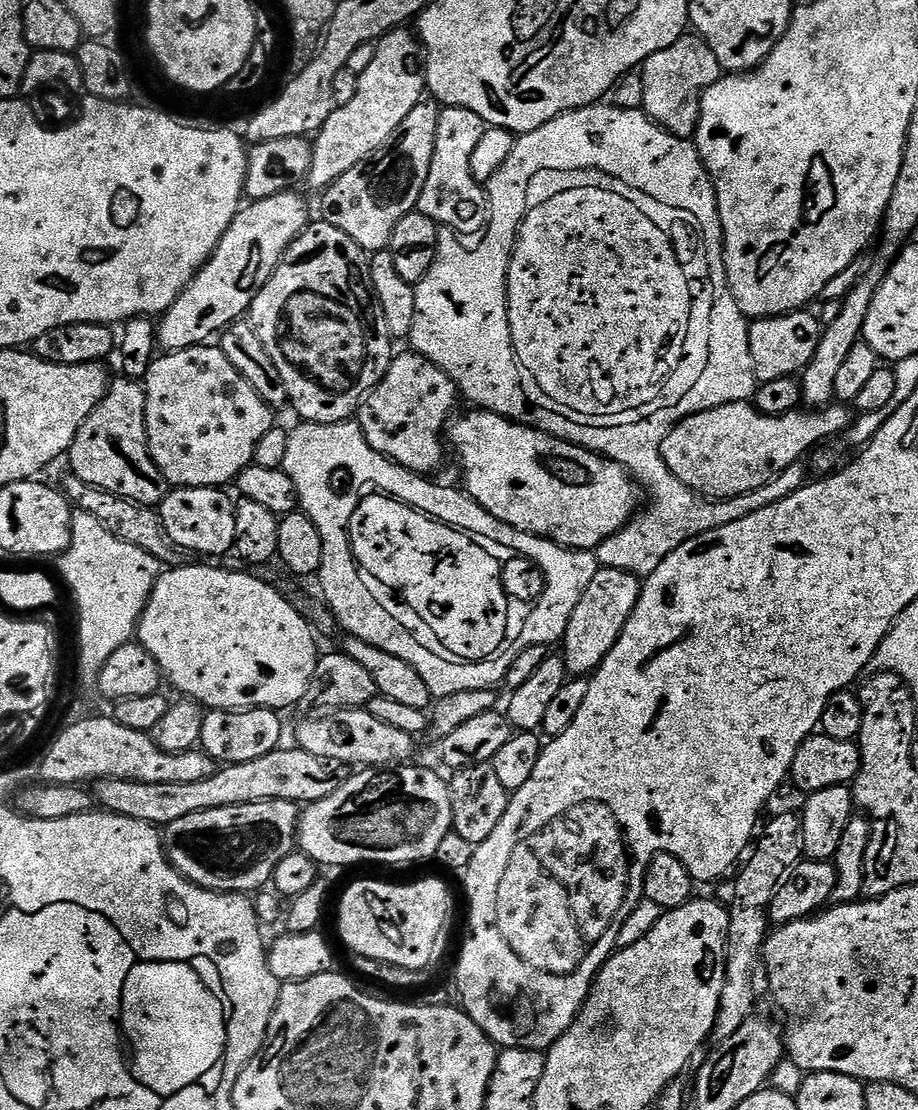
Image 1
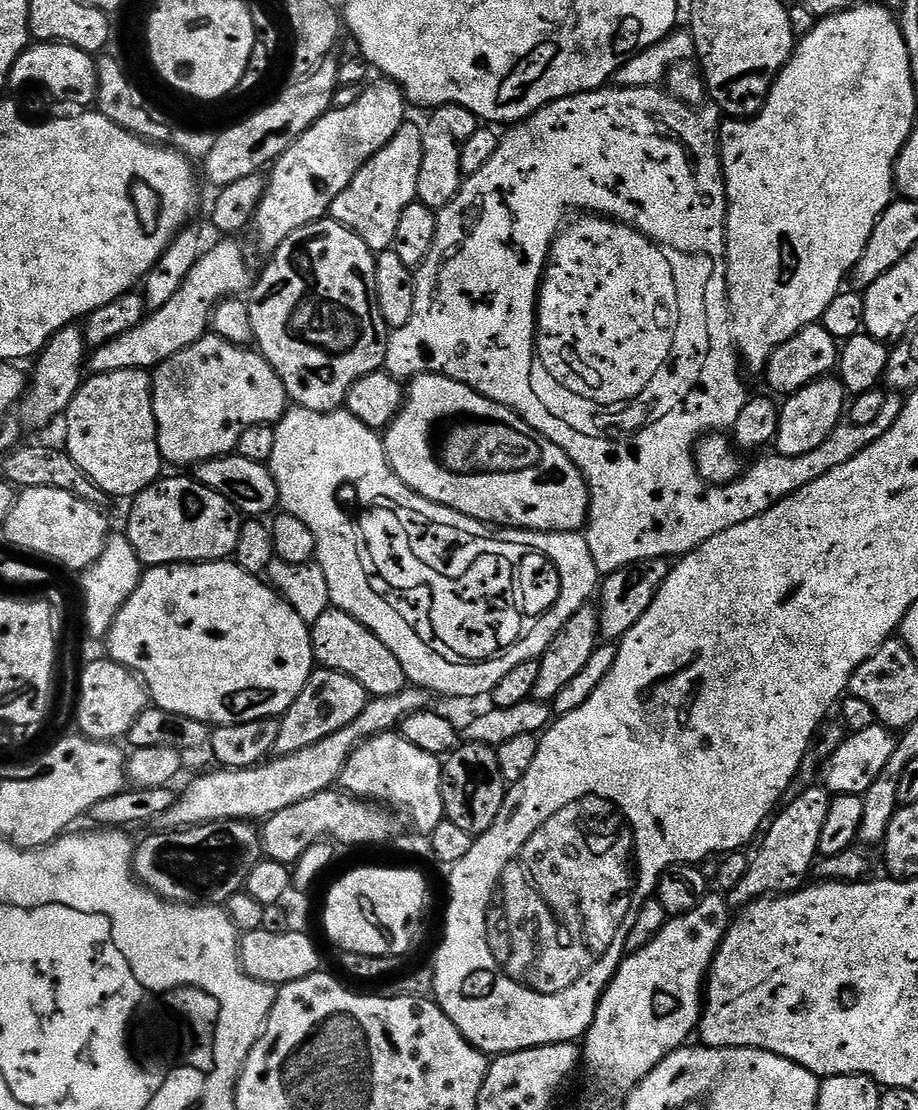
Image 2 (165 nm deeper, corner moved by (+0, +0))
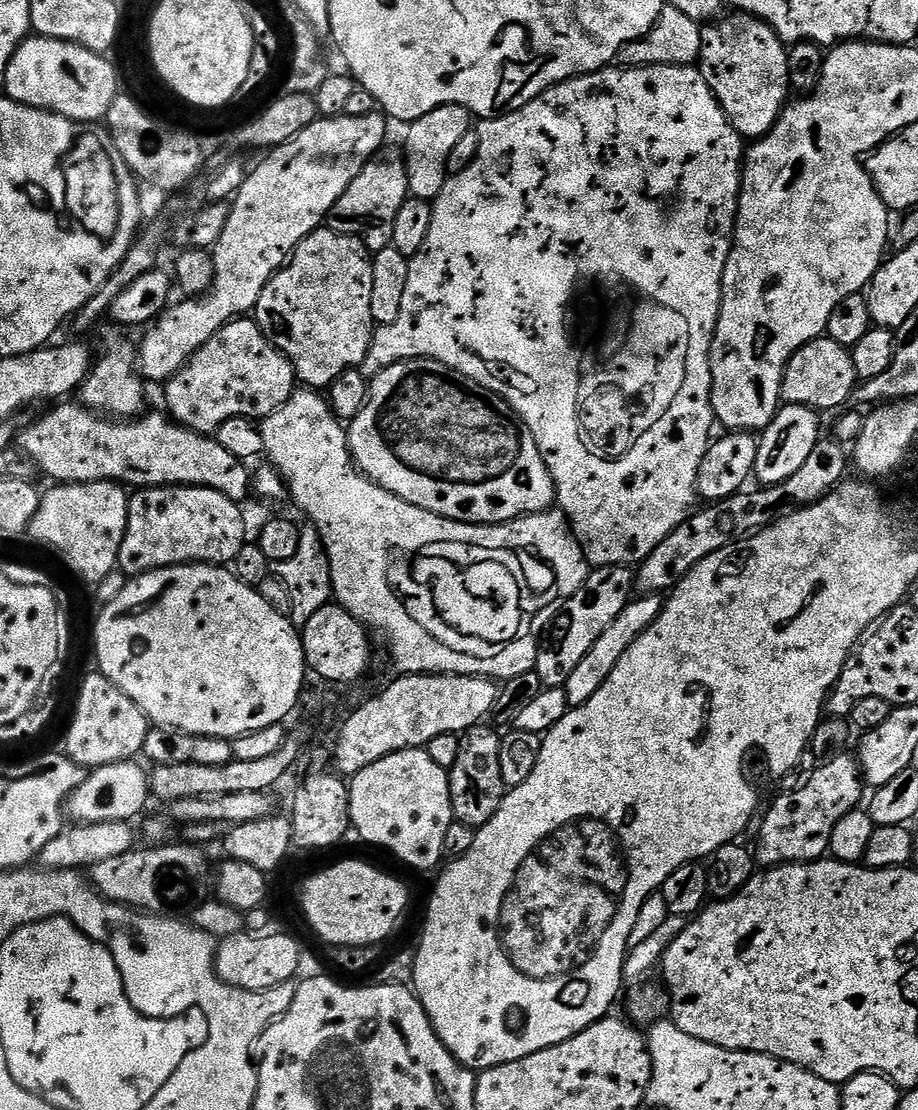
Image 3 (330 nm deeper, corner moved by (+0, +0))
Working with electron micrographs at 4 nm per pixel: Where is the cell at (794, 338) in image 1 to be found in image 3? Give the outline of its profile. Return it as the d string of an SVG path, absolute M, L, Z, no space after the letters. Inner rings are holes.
M821 338L806 342L790 358L782 378L780 399L784 404L814 408L821 414L827 414L831 408L840 410L853 399L853 392L858 385L858 377L854 370L854 362L849 349L838 342Z

